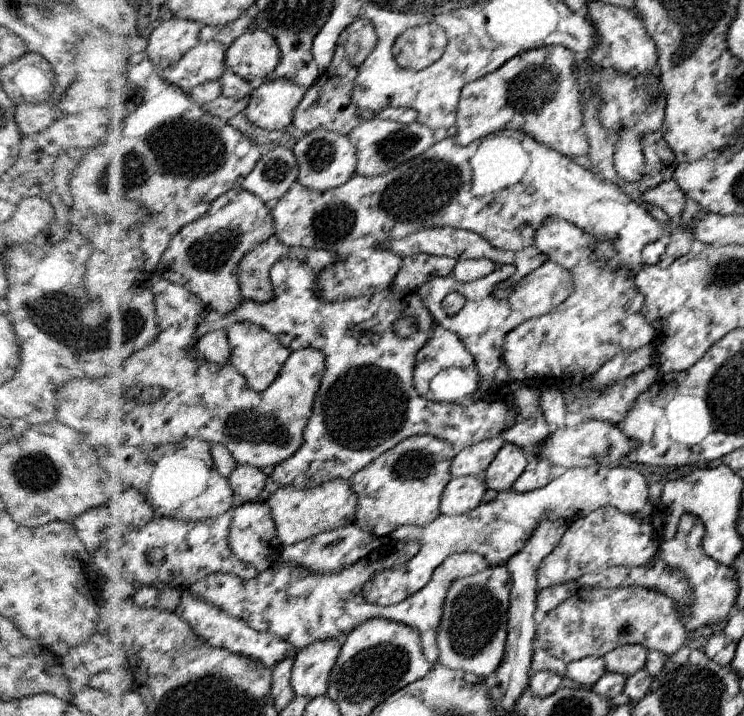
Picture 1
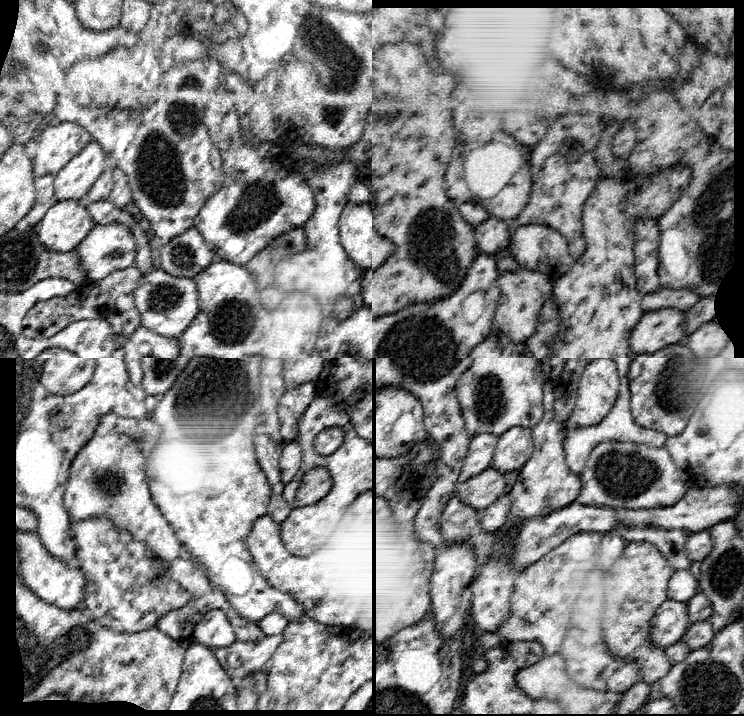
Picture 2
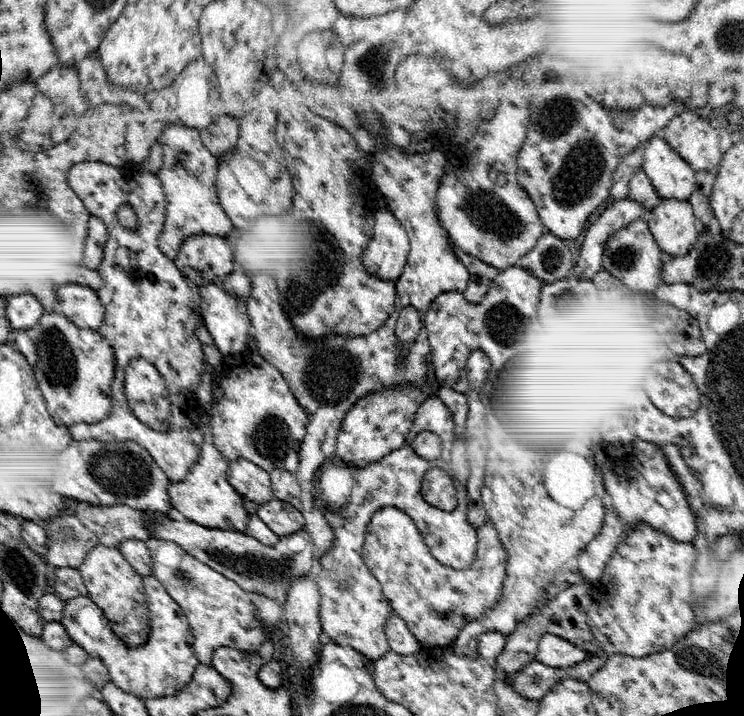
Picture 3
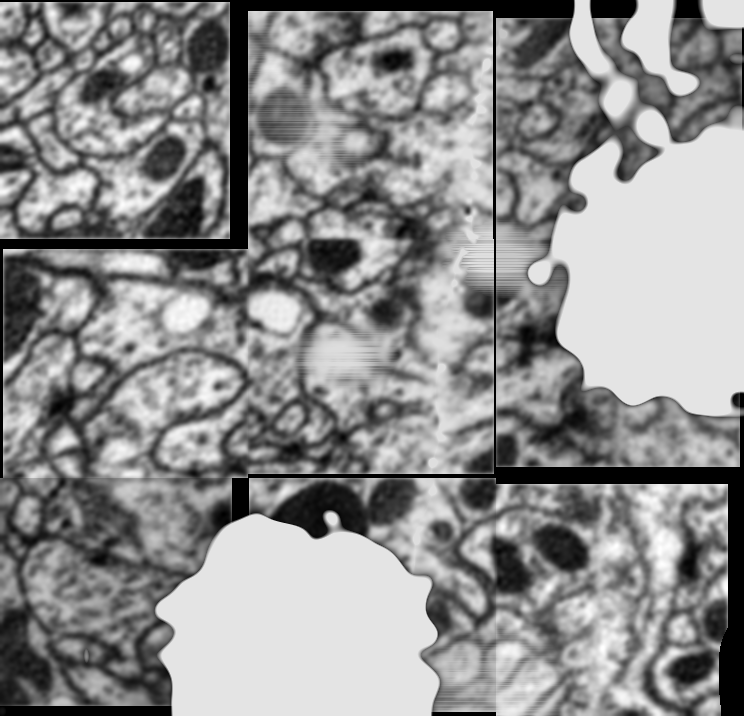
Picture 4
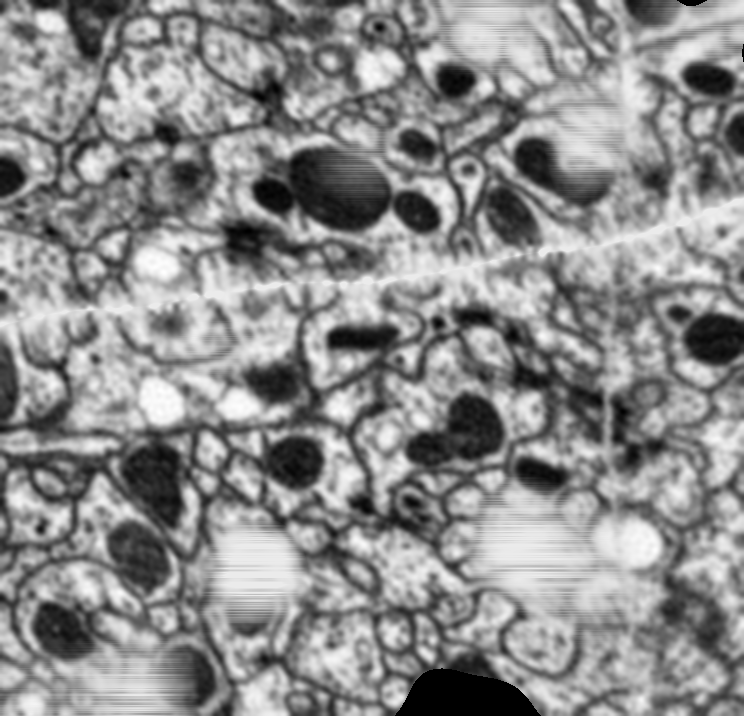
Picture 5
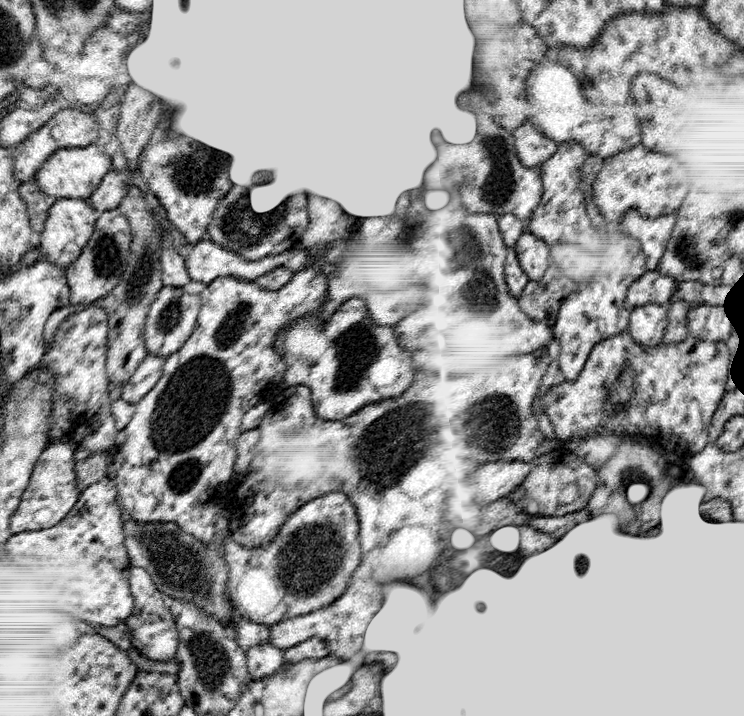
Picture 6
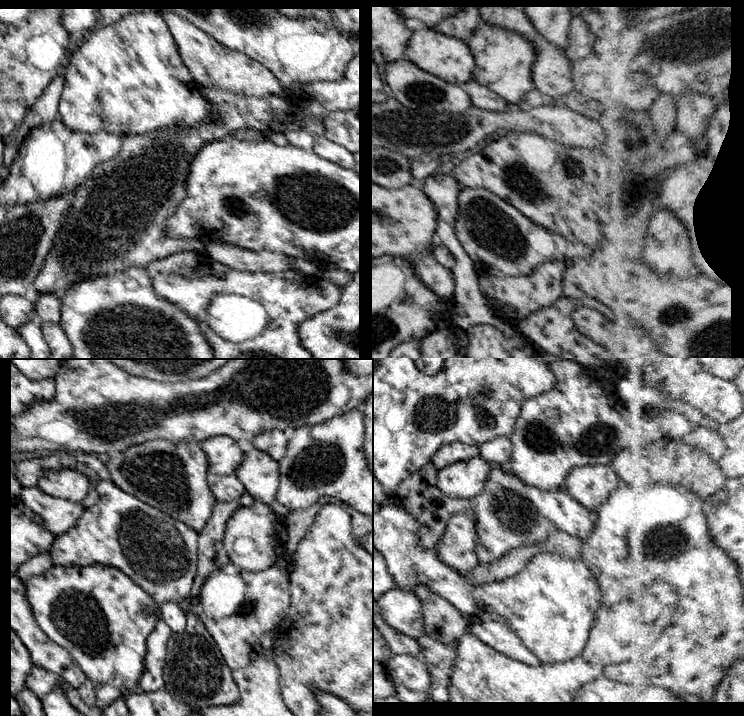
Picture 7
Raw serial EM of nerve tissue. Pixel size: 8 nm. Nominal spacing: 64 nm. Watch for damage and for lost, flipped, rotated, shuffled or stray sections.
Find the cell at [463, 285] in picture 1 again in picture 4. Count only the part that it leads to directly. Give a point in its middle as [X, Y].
[265, 321]

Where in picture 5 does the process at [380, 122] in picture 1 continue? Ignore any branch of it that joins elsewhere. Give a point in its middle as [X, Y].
[356, 133]

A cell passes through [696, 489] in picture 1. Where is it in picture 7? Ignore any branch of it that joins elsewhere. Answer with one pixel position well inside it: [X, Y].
[57, 515]

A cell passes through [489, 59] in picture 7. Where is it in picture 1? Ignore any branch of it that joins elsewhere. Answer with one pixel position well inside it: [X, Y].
[207, 63]

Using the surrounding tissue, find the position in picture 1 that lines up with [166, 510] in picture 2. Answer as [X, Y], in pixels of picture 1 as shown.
[546, 146]

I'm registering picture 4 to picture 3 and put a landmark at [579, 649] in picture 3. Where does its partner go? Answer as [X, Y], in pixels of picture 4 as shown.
[32, 527]

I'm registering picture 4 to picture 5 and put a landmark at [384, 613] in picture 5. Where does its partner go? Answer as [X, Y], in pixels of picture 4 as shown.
[425, 118]

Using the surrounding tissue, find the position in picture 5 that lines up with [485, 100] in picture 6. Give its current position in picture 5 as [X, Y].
[619, 463]

